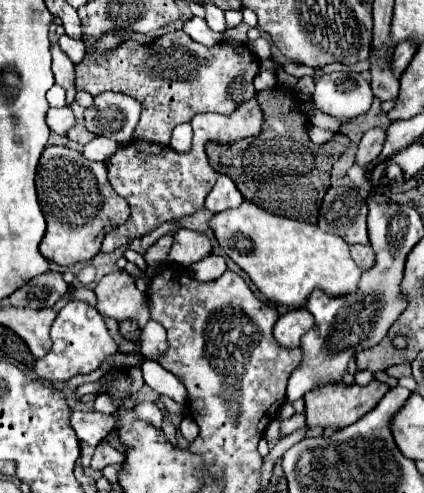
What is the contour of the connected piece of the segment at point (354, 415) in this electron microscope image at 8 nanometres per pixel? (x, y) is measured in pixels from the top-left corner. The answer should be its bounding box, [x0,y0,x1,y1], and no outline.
[304,380,390,428]

